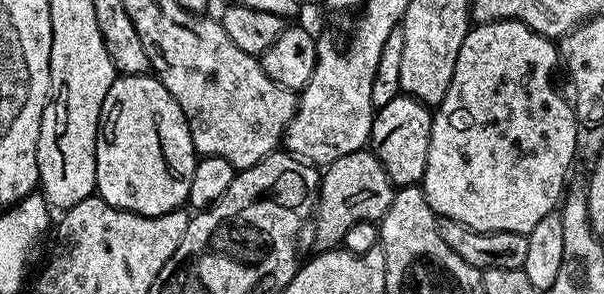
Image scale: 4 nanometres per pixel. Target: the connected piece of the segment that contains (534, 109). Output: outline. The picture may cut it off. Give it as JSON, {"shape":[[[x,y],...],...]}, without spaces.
{"shape":[[[513,18],[503,22],[484,22],[475,25],[466,33],[464,44],[460,44],[460,56],[456,56],[456,72],[452,72],[452,84],[448,84],[444,100],[432,114],[428,164],[424,168],[424,176],[420,183],[428,204],[439,218],[451,218],[480,232],[516,232],[528,236],[532,228],[536,228],[536,224],[544,220],[544,216],[555,213],[568,186],[566,173],[569,172],[570,165],[574,162],[574,153],[578,150],[578,129],[580,129],[571,99],[567,95],[565,98],[554,87],[554,69],[559,69],[559,66],[559,47],[551,39],[528,28],[523,22],[515,22]]]}

